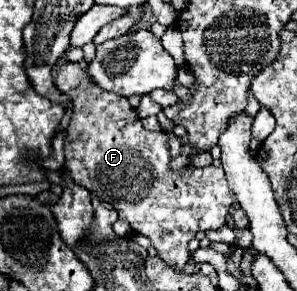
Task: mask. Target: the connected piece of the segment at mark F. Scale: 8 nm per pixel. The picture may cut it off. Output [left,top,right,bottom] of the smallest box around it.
[55,63,235,271]

